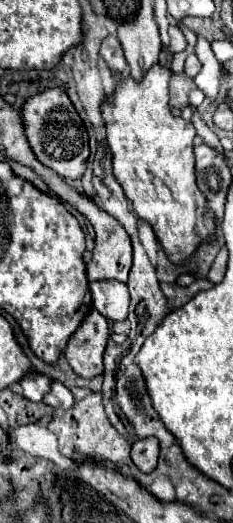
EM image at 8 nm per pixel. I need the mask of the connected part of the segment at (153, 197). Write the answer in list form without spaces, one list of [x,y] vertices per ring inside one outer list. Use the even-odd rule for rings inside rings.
[[[153,65],[141,83],[131,81],[131,77],[121,77],[115,87],[115,101],[103,105],[103,119],[107,125],[107,141],[113,153],[113,169],[117,181],[123,185],[127,199],[139,219],[147,221],[155,237],[165,249],[165,255],[173,265],[185,265],[203,243],[215,239],[215,215],[207,209],[207,199],[197,187],[195,179],[195,157],[193,157],[193,137],[195,127],[191,121],[171,115],[169,111],[169,69],[163,65]]]

